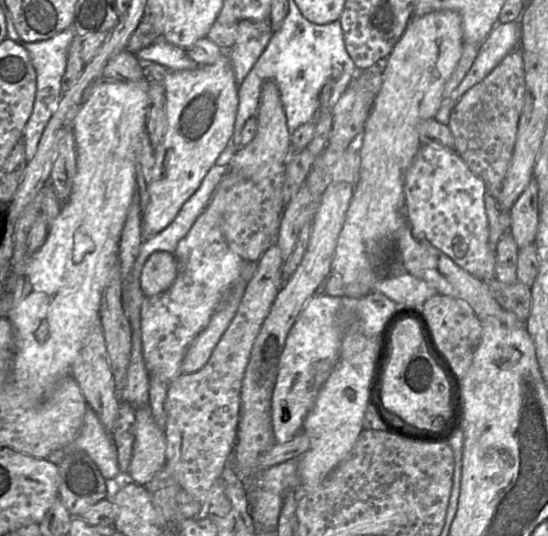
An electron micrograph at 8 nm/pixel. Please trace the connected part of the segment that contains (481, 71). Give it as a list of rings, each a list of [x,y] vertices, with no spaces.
[[[519,20],[497,23],[480,45],[479,52],[461,83],[449,97],[443,99],[434,119],[448,125],[451,111],[460,98],[487,77],[509,52],[520,46],[520,39],[521,25]]]

